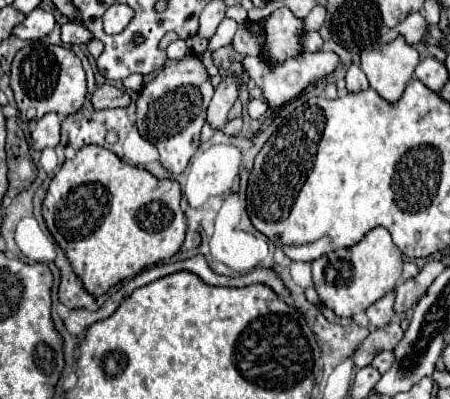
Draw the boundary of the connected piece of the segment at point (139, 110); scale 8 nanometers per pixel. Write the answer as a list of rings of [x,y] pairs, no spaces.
[[[188,54],[178,62],[166,64],[150,82],[142,86],[136,98],[136,128],[140,136],[152,142],[160,152],[160,164],[180,174],[196,148],[200,146],[200,130],[206,122],[206,108],[214,94],[210,76],[200,58]]]

